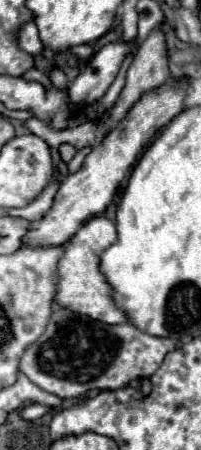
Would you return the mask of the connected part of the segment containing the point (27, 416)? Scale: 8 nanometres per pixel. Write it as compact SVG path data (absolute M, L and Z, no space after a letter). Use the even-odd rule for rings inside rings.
M29 404L27 408L23 408L23 410L19 412L19 416L21 416L23 420L37 420L37 418L41 418L45 412L49 412L49 408L45 408L45 406L41 406L41 404Z

